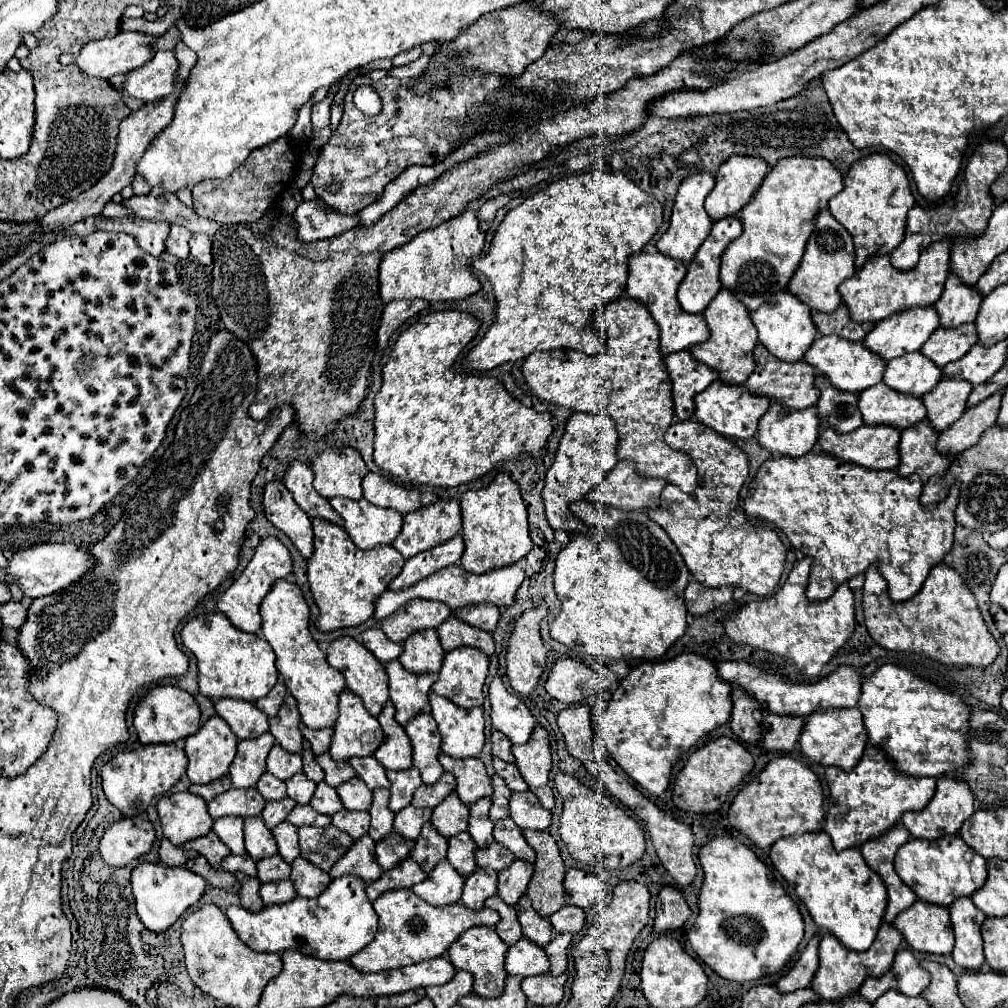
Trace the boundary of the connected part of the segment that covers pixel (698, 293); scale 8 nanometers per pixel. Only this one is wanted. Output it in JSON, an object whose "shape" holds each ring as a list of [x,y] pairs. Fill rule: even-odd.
{"shape":[[[730,216],[728,220],[716,220],[716,222],[712,224],[710,236],[704,240],[704,244],[698,248],[694,260],[688,264],[688,274],[686,274],[686,278],[682,280],[680,288],[678,288],[678,302],[680,302],[680,306],[682,306],[686,312],[690,312],[690,314],[700,314],[700,312],[704,312],[704,308],[710,304],[710,300],[718,294],[718,290],[722,288],[720,278],[718,278],[718,274],[720,274],[720,256],[722,256],[722,252],[726,250],[726,246],[728,246],[734,238],[738,238],[740,234],[742,234],[742,222],[740,222],[740,218],[736,218],[736,216]]]}

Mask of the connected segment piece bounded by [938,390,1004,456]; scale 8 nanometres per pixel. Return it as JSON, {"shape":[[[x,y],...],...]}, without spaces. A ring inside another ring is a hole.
{"shape":[[[994,392],[988,400],[982,400],[980,404],[966,408],[964,414],[946,428],[944,434],[938,438],[938,452],[956,456],[958,452],[974,446],[980,442],[980,436],[986,428],[996,424],[996,412],[1000,410],[1000,396],[1004,392]]]}

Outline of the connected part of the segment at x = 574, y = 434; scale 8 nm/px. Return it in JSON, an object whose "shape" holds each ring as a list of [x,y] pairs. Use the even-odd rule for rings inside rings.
{"shape":[[[576,412],[570,416],[554,464],[546,472],[546,486],[542,492],[546,518],[554,530],[560,528],[568,534],[586,530],[582,520],[568,510],[568,504],[582,500],[590,488],[598,486],[608,476],[608,472],[612,472],[612,468],[618,462],[616,446],[618,446],[618,432],[610,416],[586,414],[586,412]]]}

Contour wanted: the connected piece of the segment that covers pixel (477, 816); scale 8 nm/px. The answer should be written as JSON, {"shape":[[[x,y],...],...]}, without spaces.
{"shape":[[[482,798],[482,800],[478,800],[470,806],[468,832],[470,832],[470,836],[472,836],[472,840],[476,842],[478,848],[486,848],[488,844],[494,842],[494,836],[492,836],[494,824],[488,818],[490,806],[492,806],[492,798]]]}

